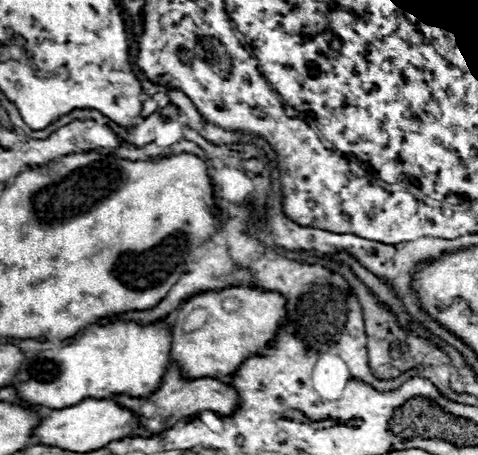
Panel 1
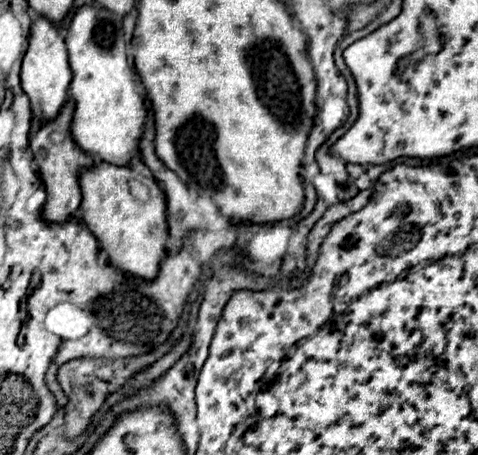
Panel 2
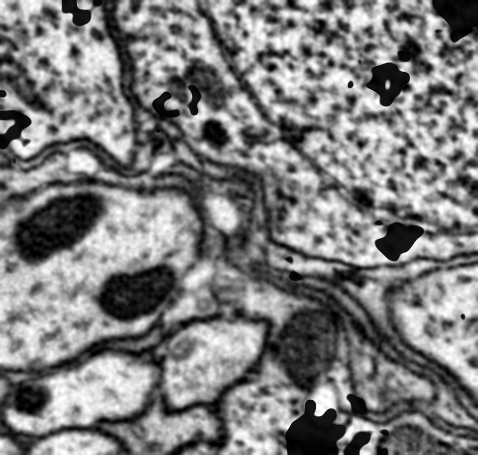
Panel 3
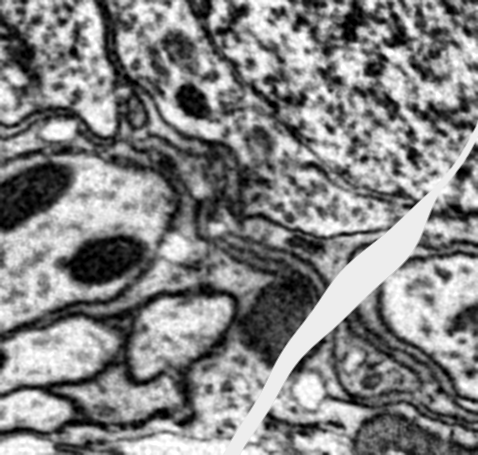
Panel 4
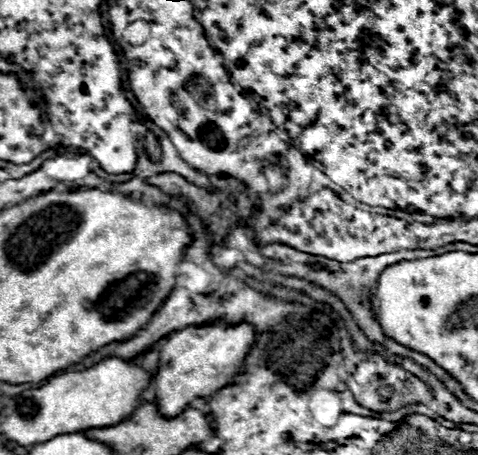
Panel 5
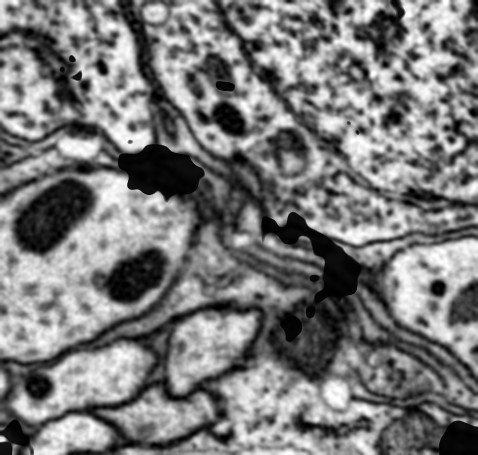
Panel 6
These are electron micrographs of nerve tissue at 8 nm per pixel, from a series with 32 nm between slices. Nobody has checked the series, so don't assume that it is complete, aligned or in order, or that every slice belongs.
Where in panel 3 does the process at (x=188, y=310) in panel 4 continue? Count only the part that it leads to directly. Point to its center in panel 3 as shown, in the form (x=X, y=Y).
(x=222, y=352)

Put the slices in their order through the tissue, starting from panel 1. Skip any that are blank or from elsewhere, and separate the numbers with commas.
1, 2, 3, 4, 5, 6

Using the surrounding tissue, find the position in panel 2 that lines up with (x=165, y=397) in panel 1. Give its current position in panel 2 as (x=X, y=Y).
(x=66, y=155)

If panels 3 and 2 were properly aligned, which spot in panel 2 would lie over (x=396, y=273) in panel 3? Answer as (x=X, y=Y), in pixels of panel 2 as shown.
(x=189, y=409)

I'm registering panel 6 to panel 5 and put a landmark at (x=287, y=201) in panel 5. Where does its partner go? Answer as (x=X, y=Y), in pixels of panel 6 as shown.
(x=302, y=184)

